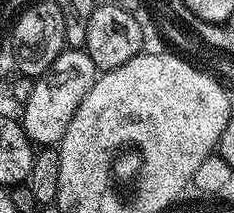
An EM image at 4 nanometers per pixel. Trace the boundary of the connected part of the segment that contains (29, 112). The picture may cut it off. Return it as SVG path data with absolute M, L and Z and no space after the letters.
M64 49L45 69L43 75L34 80L33 93L21 104L21 122L32 144L40 148L58 144L65 129L85 95L92 89L97 78L97 68L83 49Z

